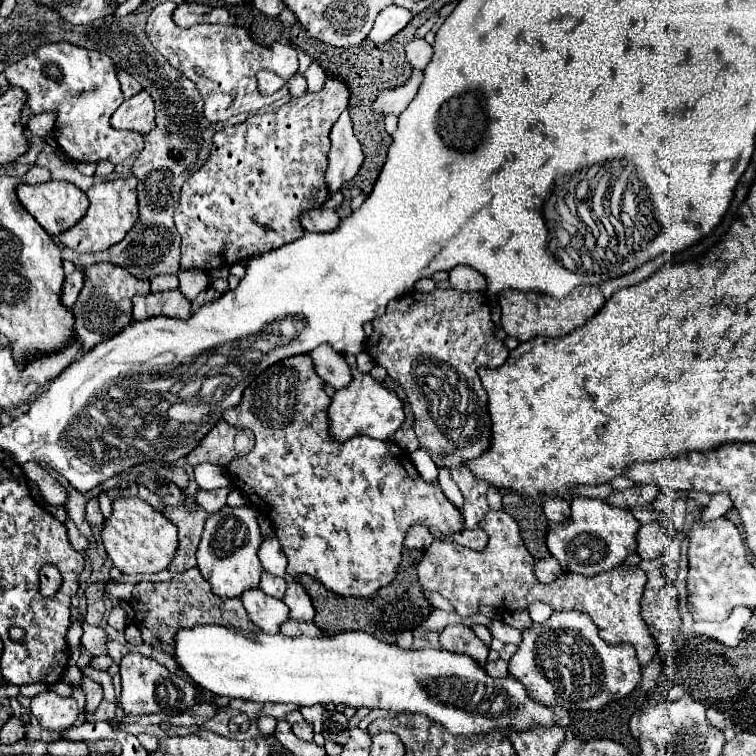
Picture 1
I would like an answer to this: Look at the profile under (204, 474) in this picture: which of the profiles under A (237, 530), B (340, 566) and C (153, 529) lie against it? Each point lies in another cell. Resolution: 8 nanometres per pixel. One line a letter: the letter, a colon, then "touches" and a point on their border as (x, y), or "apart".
A: apart
B: touches (229, 476)
C: apart

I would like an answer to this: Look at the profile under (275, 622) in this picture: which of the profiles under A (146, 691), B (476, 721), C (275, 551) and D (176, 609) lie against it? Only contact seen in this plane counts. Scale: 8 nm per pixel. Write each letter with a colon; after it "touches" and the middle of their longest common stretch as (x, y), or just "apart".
A: apart
B: touches (269, 633)
C: apart
D: touches (248, 615)

